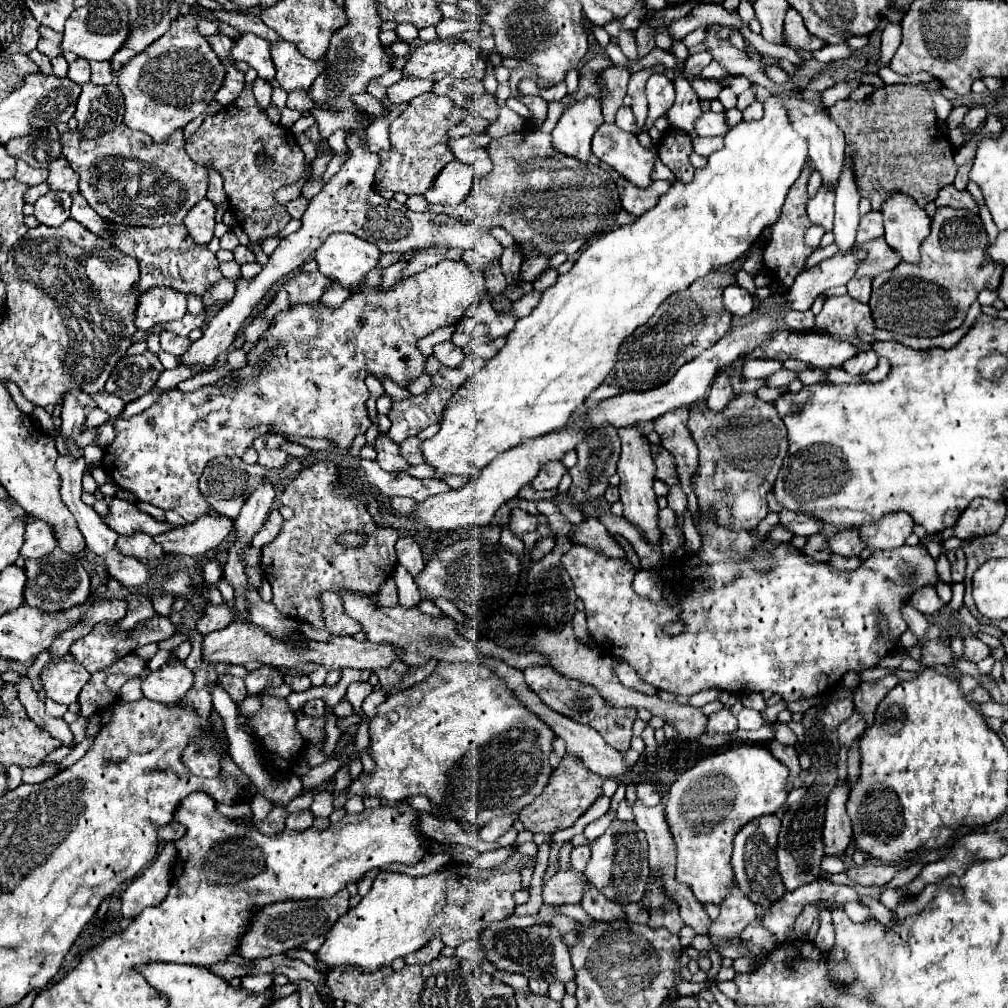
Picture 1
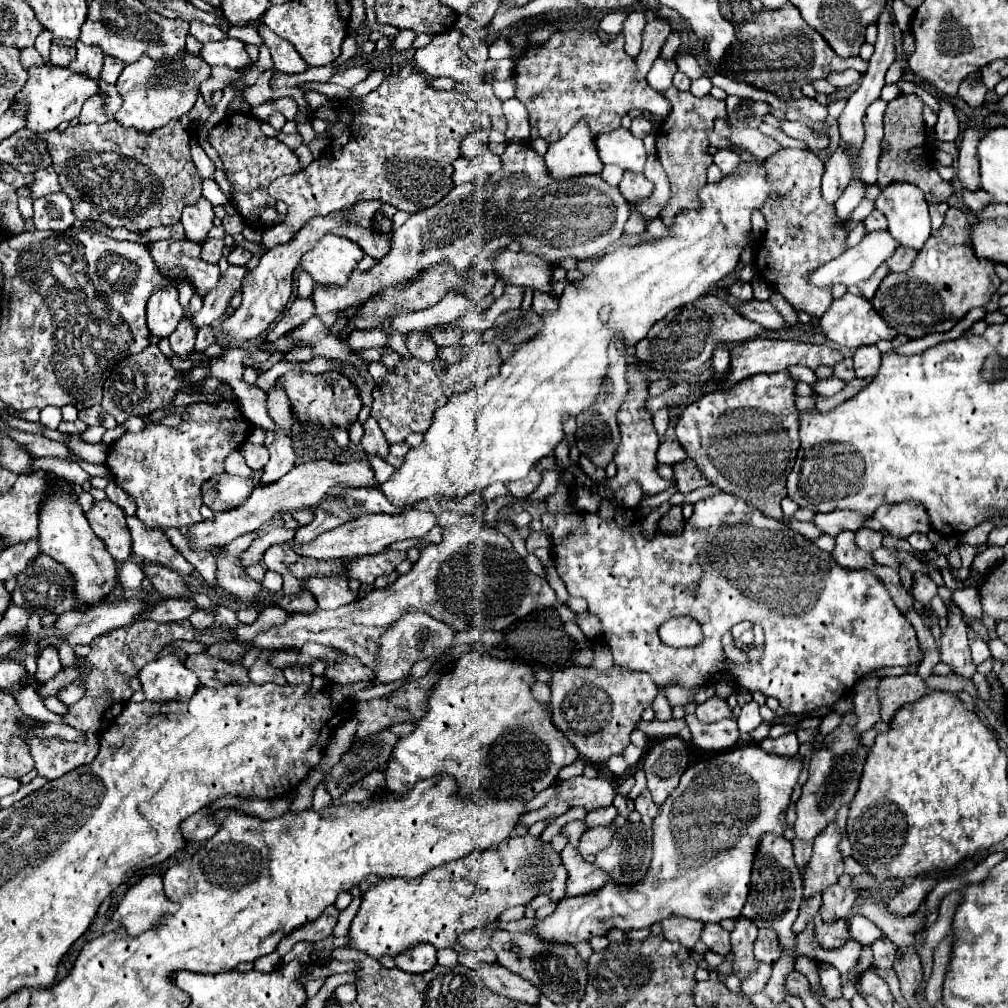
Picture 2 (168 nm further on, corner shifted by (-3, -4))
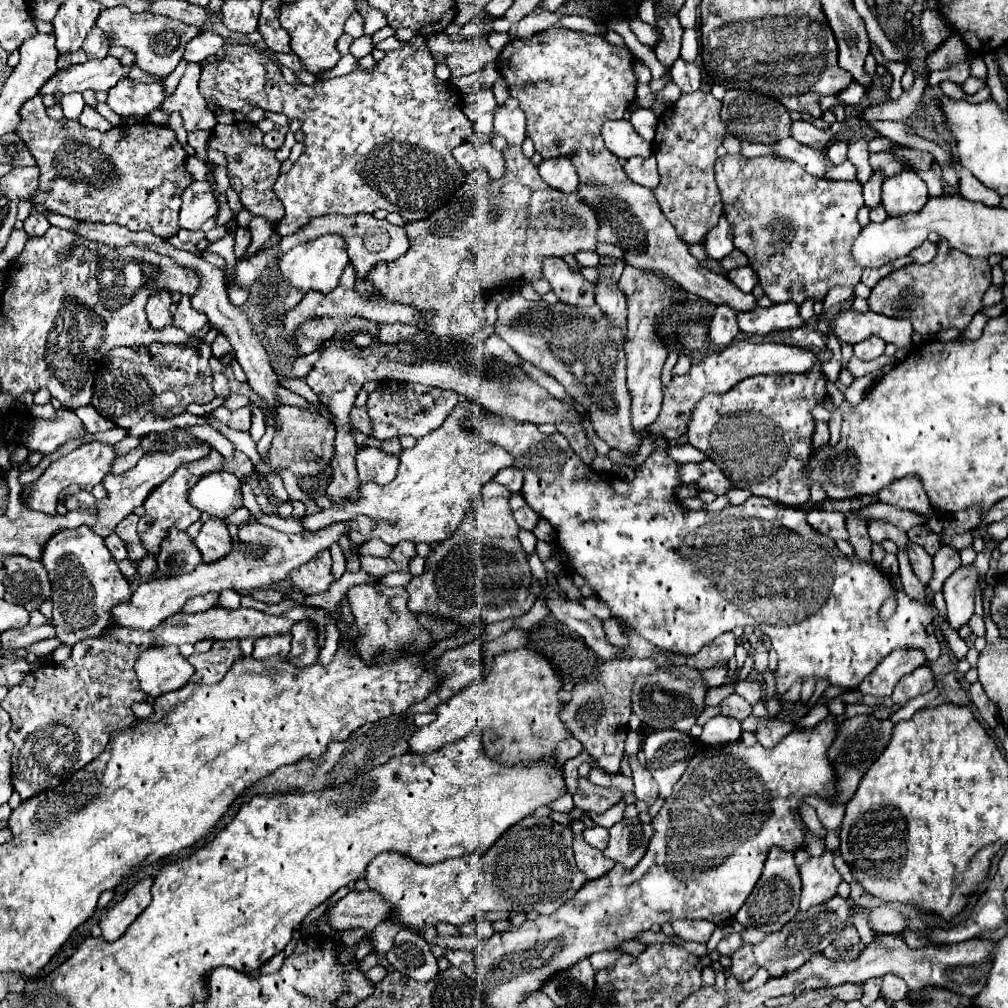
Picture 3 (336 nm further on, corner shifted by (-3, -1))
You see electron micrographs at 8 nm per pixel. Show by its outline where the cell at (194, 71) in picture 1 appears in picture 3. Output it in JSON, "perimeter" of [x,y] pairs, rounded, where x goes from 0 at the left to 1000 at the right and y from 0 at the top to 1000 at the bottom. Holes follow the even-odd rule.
{"perimeter":[[[121,76],[109,90],[107,90],[107,104],[109,108],[119,114],[123,120],[131,116],[147,116],[151,110],[159,108],[163,98],[163,78],[153,82],[135,82],[129,76]]]}

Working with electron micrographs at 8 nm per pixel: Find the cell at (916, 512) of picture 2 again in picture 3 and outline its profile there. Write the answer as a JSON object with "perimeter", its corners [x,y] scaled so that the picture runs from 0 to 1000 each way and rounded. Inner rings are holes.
{"perimeter":[[[897,473],[893,477],[885,477],[881,483],[877,483],[871,489],[871,495],[875,499],[879,499],[879,501],[907,507],[917,517],[921,517],[925,513],[923,497],[921,497],[921,493],[919,493],[919,489],[915,485],[913,475],[909,475],[909,473]]]}

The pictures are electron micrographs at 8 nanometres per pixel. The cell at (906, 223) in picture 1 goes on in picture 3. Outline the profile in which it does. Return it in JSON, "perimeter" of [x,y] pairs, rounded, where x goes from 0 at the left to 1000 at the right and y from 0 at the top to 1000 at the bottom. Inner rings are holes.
{"perimeter":[[[895,170],[875,184],[875,203],[883,215],[911,211],[919,199],[919,182],[905,170]]]}

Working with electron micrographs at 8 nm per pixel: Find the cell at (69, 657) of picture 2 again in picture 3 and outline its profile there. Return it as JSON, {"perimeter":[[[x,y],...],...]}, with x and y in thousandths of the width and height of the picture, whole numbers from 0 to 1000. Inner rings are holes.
{"perimeter":[[[44,634],[44,636],[38,636],[32,642],[28,642],[28,646],[34,648],[36,652],[50,652],[56,642],[60,642],[60,636],[56,636],[56,634]]]}

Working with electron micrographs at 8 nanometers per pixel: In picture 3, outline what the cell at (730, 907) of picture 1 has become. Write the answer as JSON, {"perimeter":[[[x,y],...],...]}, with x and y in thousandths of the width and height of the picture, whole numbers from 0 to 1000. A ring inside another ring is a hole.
{"perimeter":[[[738,936],[730,945],[726,945],[726,965],[728,969],[738,975],[742,971],[748,969],[748,965],[752,963],[752,957],[750,957],[750,949],[748,949],[748,943],[746,943],[746,936]]]}

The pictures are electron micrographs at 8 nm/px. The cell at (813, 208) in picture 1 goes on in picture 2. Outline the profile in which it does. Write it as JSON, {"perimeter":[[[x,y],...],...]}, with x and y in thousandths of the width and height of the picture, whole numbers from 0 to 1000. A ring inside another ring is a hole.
{"perimeter":[[[831,147],[821,159],[819,159],[819,171],[815,175],[815,194],[821,202],[827,202],[837,187],[841,185],[845,177],[845,161],[843,151],[837,147]]]}

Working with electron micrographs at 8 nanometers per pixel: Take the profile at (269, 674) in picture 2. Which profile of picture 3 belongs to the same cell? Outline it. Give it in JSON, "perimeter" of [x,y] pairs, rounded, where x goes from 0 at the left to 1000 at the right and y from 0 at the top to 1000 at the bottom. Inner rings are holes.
{"perimeter":[[[270,630],[270,632],[258,632],[252,638],[252,648],[250,652],[254,656],[262,656],[268,652],[278,652],[282,654],[288,646],[288,636],[290,630]]]}

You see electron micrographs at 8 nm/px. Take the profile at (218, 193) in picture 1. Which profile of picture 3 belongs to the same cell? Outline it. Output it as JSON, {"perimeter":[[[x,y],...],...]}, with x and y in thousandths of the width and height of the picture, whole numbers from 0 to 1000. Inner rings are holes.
{"perimeter":[[[187,63],[175,90],[161,104],[161,108],[165,110],[177,110],[181,114],[183,128],[187,132],[194,128],[212,128],[212,124],[216,122],[214,114],[206,108],[206,100],[196,90],[198,70],[200,66],[196,63]]]}

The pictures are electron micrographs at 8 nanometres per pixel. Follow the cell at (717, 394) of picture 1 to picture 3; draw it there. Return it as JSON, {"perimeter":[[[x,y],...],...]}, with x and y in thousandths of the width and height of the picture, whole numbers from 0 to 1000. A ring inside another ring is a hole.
{"perimeter":[[[712,303],[706,318],[704,318],[704,338],[718,346],[722,344],[728,334],[732,332],[732,320],[730,320],[730,309],[722,303]]]}

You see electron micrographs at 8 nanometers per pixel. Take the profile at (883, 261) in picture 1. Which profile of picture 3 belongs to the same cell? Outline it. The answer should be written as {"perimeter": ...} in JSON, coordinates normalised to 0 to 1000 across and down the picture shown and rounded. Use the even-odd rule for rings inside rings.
{"perimeter":[[[917,239],[913,245],[909,245],[903,255],[907,257],[907,261],[921,261],[925,259],[925,255],[929,253],[929,243],[923,241],[923,239]]]}

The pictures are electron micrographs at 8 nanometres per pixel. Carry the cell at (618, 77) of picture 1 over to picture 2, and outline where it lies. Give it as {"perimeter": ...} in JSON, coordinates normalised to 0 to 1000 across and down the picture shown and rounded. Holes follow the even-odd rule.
{"perimeter":[[[649,18],[647,22],[643,22],[643,26],[639,30],[637,52],[631,58],[631,65],[633,65],[633,73],[635,75],[641,75],[643,69],[647,67],[647,62],[655,56],[655,50],[659,46],[665,30],[667,30],[667,26],[659,18]]]}

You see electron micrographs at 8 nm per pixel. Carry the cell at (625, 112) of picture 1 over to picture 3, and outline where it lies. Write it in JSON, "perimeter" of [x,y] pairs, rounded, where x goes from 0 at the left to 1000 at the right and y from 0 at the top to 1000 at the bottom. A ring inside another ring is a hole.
{"perimeter":[[[631,108],[625,118],[625,122],[633,130],[633,134],[639,136],[641,140],[647,140],[649,132],[651,132],[651,120],[653,120],[653,114],[647,108]]]}

